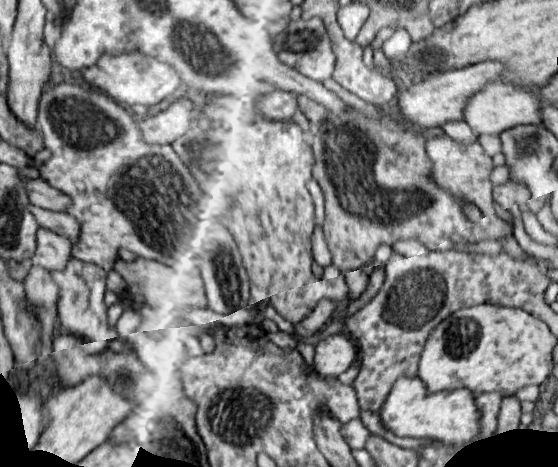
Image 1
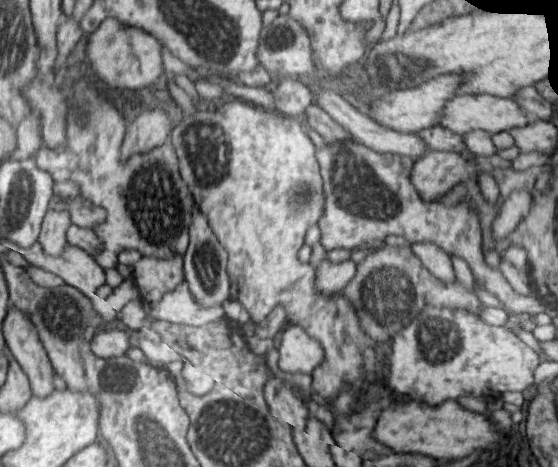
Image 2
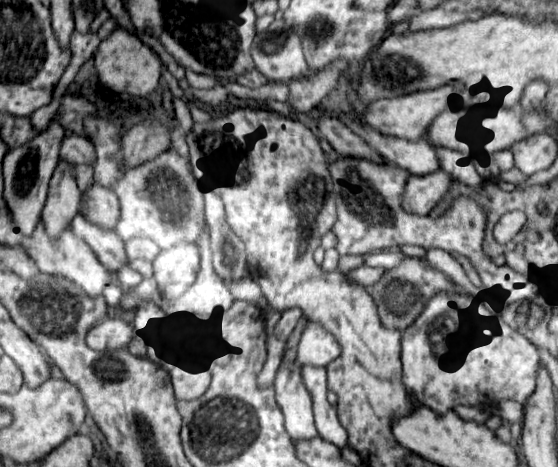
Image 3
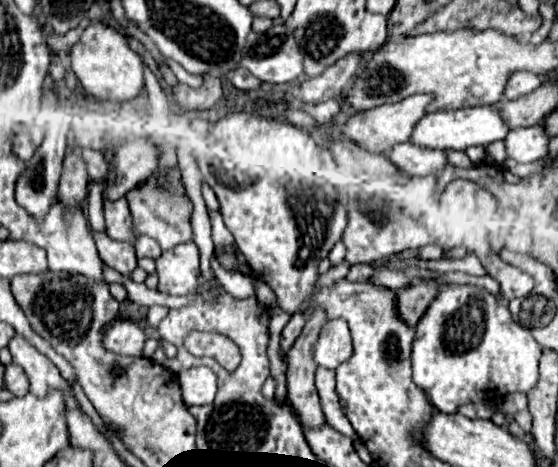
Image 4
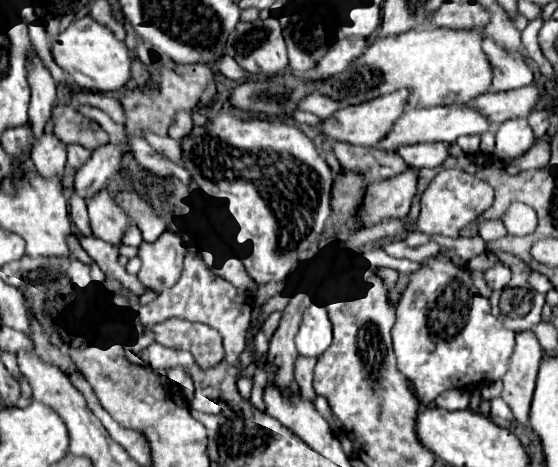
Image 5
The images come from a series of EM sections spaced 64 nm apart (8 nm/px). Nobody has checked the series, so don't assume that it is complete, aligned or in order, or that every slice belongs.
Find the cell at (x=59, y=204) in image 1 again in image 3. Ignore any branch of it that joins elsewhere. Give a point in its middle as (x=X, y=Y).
(x=103, y=207)

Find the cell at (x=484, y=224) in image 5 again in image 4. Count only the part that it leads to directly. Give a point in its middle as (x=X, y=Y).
(x=521, y=242)

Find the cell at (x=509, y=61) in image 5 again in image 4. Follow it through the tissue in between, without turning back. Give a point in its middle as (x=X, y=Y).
(x=521, y=83)

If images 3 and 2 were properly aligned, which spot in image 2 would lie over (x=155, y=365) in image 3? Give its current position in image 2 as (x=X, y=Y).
(x=160, y=372)

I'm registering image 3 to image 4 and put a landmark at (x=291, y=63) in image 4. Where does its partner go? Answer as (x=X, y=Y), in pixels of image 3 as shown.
(x=287, y=58)

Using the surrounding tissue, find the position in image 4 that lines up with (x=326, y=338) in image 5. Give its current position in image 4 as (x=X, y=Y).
(x=346, y=347)

